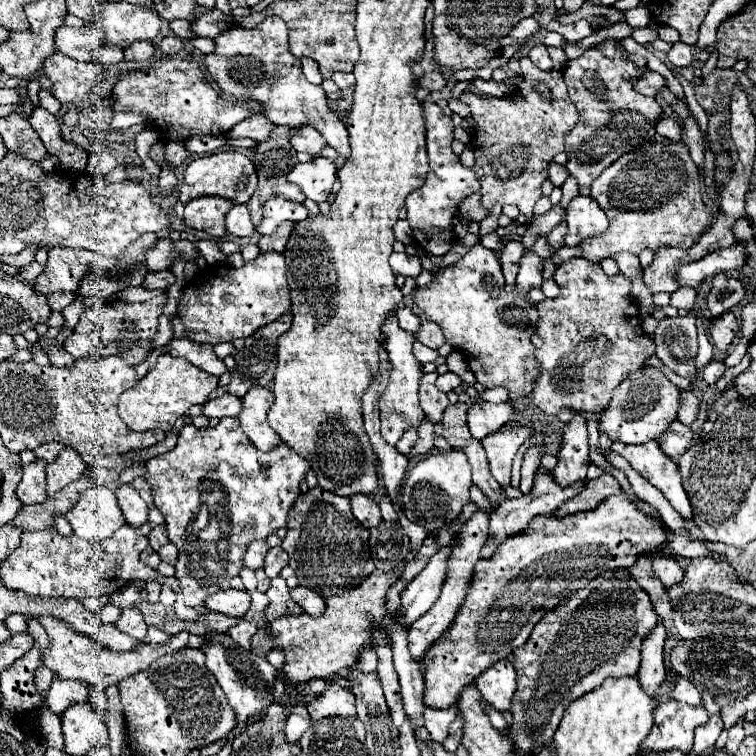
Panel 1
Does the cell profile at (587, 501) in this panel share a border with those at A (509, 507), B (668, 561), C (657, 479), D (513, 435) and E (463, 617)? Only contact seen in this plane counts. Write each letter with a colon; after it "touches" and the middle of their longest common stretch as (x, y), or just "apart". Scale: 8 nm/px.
A: touches (568, 499)
B: apart
C: apart
D: apart
E: touches (587, 510)

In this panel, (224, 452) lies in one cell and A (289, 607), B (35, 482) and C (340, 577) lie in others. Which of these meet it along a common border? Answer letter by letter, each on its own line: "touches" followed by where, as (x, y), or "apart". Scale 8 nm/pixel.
A: apart
B: apart
C: touches (289, 510)

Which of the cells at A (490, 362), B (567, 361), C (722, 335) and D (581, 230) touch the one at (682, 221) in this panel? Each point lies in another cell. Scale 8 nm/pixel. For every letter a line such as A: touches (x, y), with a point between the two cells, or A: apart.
A: apart
B: touches (579, 257)
C: apart
D: touches (598, 235)

